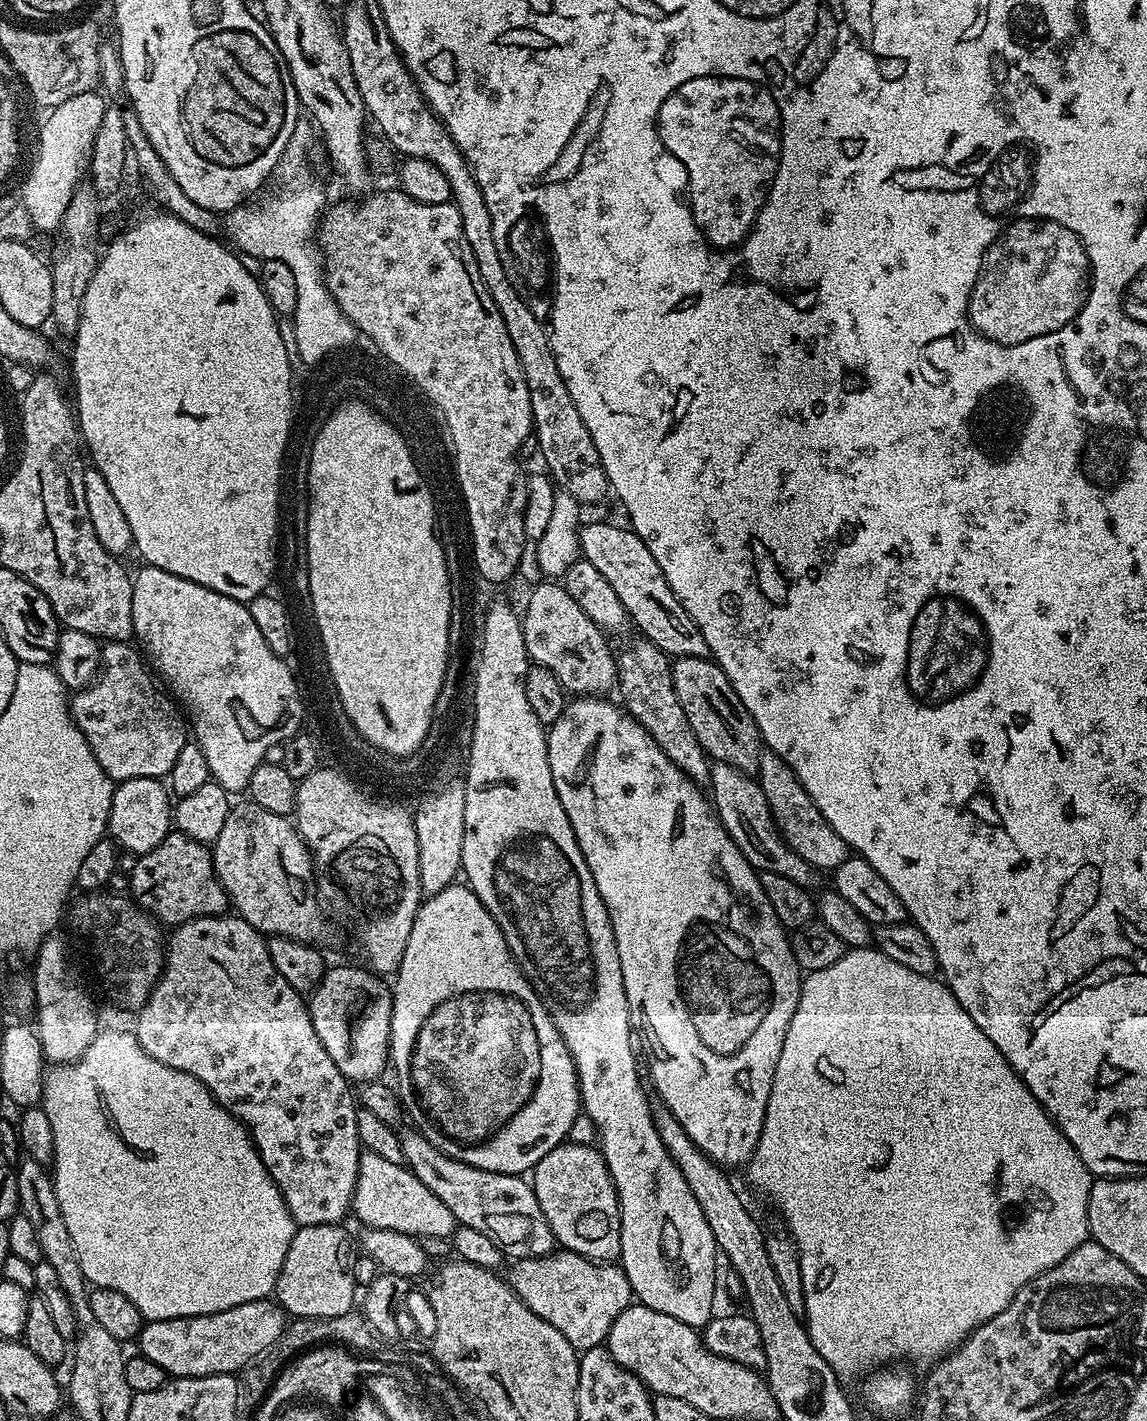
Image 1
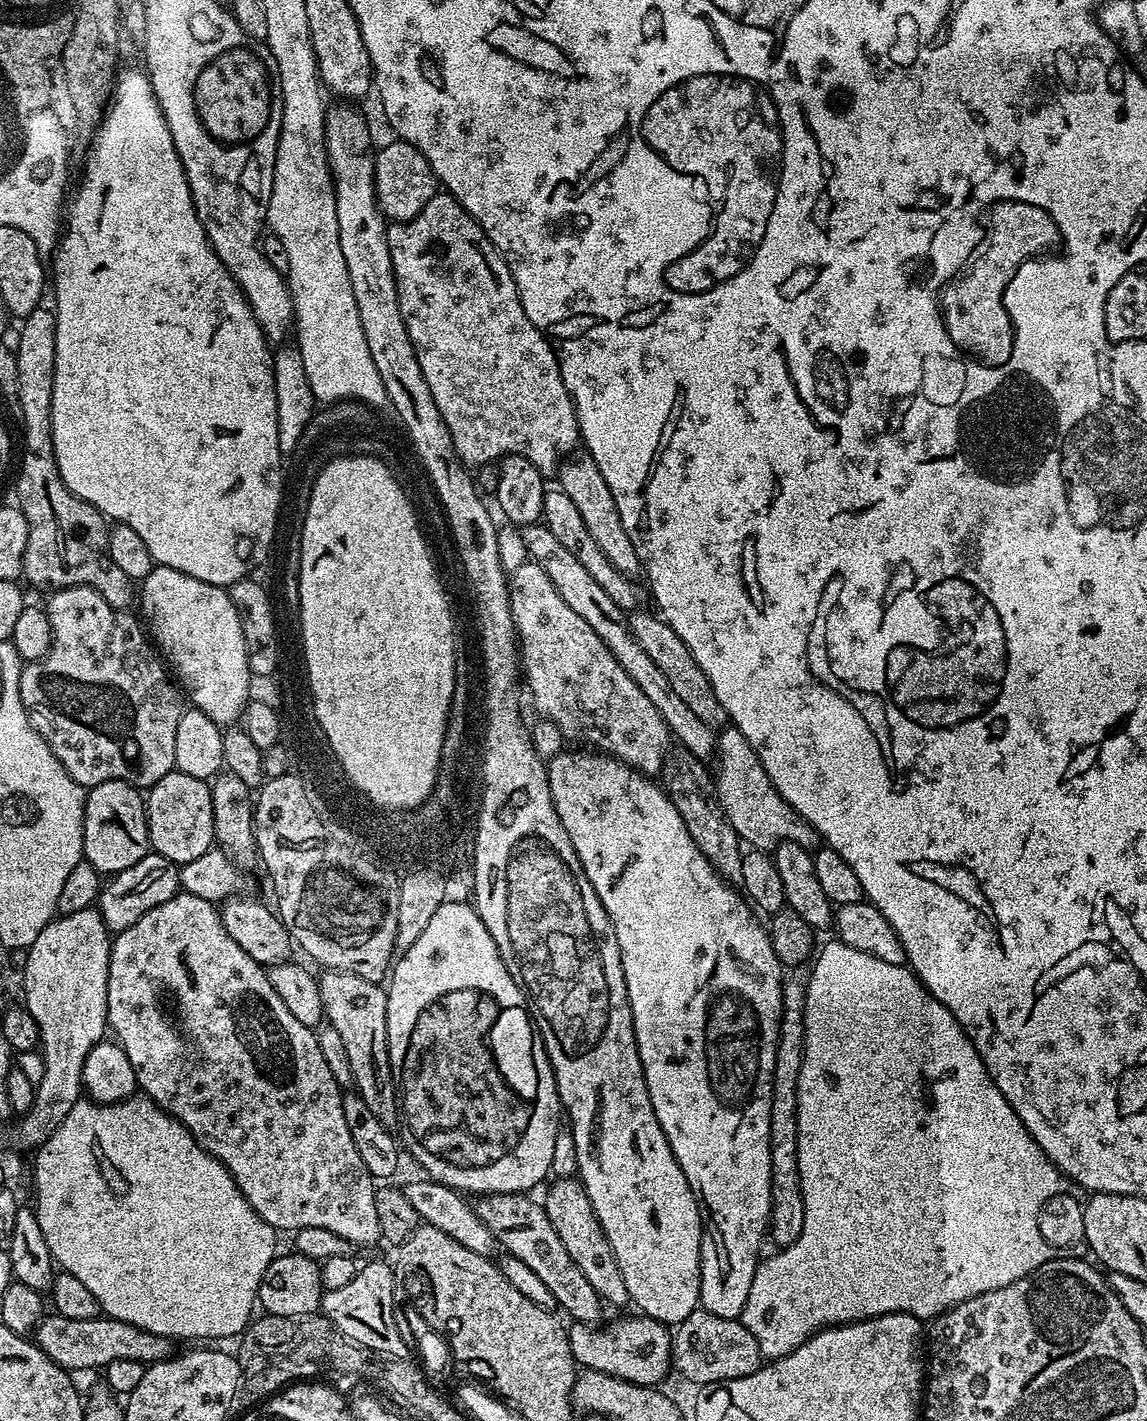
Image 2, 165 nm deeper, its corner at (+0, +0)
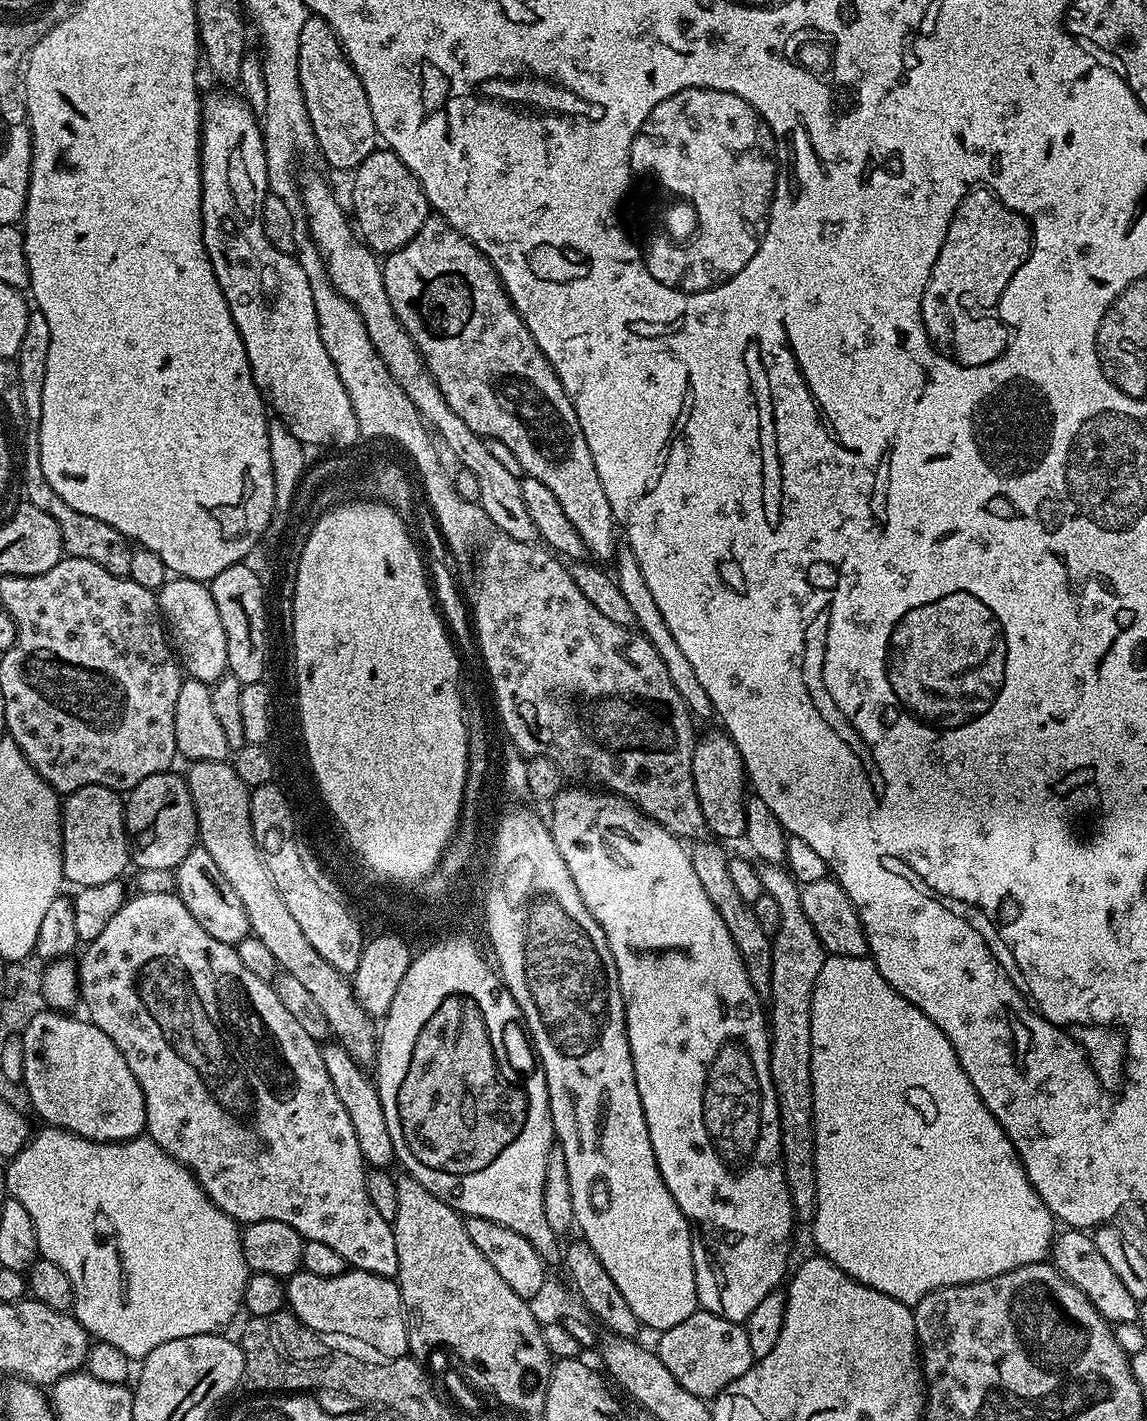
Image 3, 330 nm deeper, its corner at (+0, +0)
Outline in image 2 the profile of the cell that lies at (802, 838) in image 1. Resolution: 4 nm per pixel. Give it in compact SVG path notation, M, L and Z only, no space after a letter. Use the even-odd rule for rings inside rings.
M728 726L717 735L714 749L714 795L724 817L734 826L745 845L756 850L772 850L784 842L794 842L809 850L821 843L820 833L778 794L774 782L766 774L754 746L746 742L746 734L742 734L734 726Z

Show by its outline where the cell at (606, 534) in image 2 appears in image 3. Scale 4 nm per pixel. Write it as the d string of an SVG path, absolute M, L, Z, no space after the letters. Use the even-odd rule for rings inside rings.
M620 546L616 549L615 564L614 579L630 606L635 627L640 635L648 639L650 646L654 646L654 650L658 650L658 658L662 658L662 662L666 666L666 674L670 674L670 682L674 682L674 690L678 690L682 702L686 702L689 713L697 721L713 719L710 694L706 694L706 690L702 690L702 682L698 682L698 674L694 674L694 666L690 666L690 658L686 658L686 654L682 654L682 646L678 646L674 634L670 634L670 626L666 626L666 618L662 618L662 610L658 610L658 602L654 602L654 594L650 594L650 586L646 586L646 578L642 578L638 558L634 558L634 554L628 547Z

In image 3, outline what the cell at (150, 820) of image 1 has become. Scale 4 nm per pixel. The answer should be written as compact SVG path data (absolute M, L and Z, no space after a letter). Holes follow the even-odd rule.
M82 786L78 790L67 793L60 814L60 829L64 879L69 885L76 884L77 889L102 886L102 882L118 880L125 875L124 867L129 867L130 864L130 845L124 821L124 806L125 801L121 793L117 789L106 786Z

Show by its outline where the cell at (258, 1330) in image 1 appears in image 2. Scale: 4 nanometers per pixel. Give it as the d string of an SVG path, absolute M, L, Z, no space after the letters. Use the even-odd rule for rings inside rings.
M48 1314L36 1325L34 1340L58 1367L72 1374L84 1372L87 1368L103 1370L118 1358L134 1358L134 1362L142 1362L145 1366L157 1364L160 1360L168 1359L174 1352L173 1341L168 1337L150 1334L133 1324L111 1318L67 1320Z

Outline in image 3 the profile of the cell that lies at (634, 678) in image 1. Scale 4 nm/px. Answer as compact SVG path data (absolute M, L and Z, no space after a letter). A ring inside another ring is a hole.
M704 838L691 845L690 855L694 874L698 874L698 882L702 882L702 890L706 890L706 898L714 902L714 910L722 914L722 922L726 922L726 930L730 930L730 938L734 946L738 946L738 954L742 954L742 962L746 966L746 974L754 986L756 993L762 998L767 997L772 990L772 936L758 926L758 918L754 918L752 905L745 902L742 894L734 887L730 879L728 862L729 853L726 854L719 848L719 843Z

